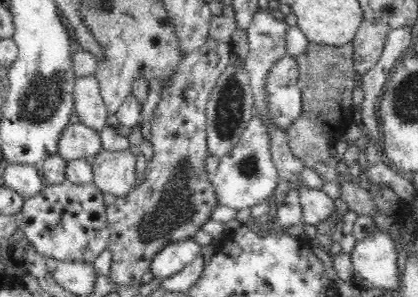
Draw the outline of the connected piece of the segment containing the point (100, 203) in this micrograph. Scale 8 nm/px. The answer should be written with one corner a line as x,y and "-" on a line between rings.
66,179
62,184
43,186
36,196
25,200
20,215
23,217
20,227
29,244
47,258
92,263
108,248
107,206
104,193
93,182
74,184

